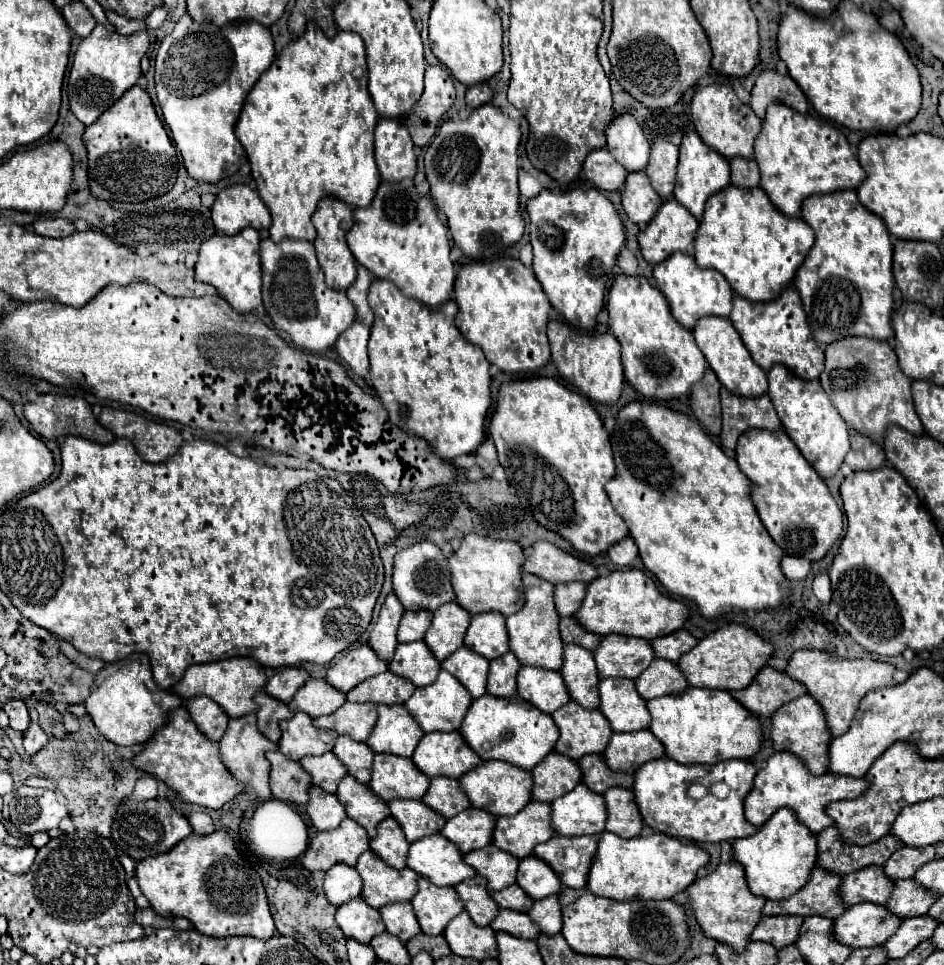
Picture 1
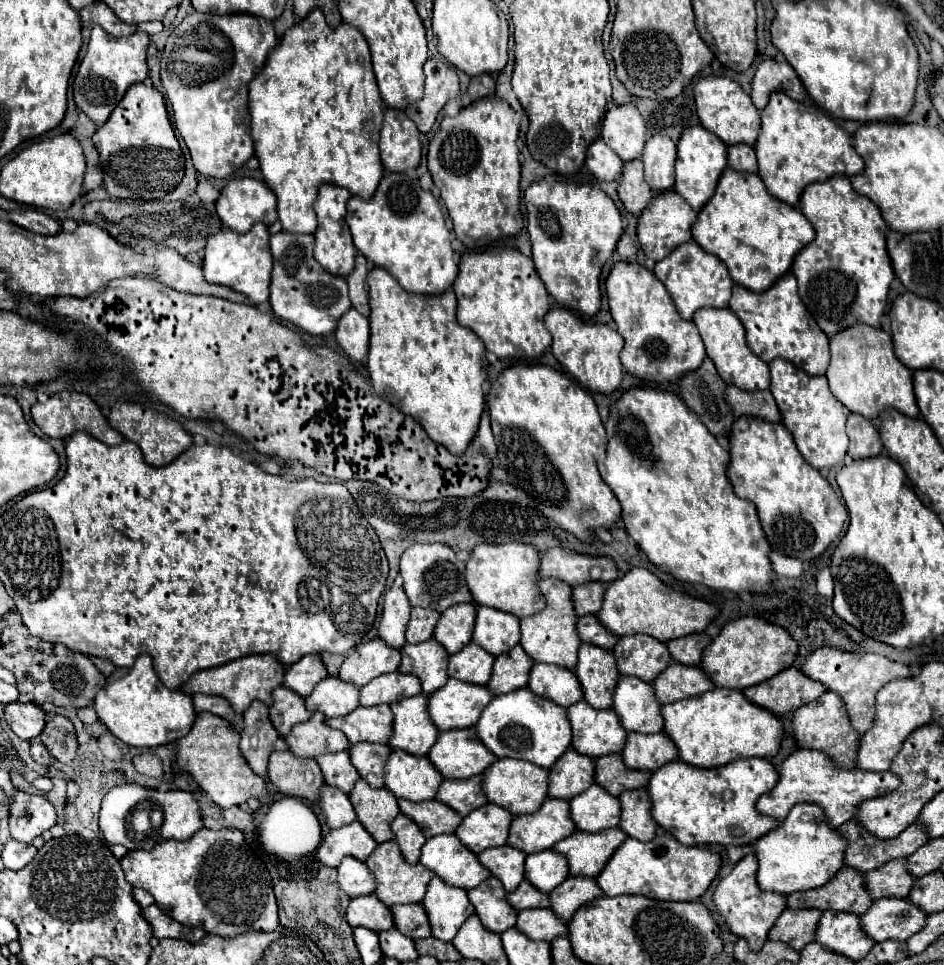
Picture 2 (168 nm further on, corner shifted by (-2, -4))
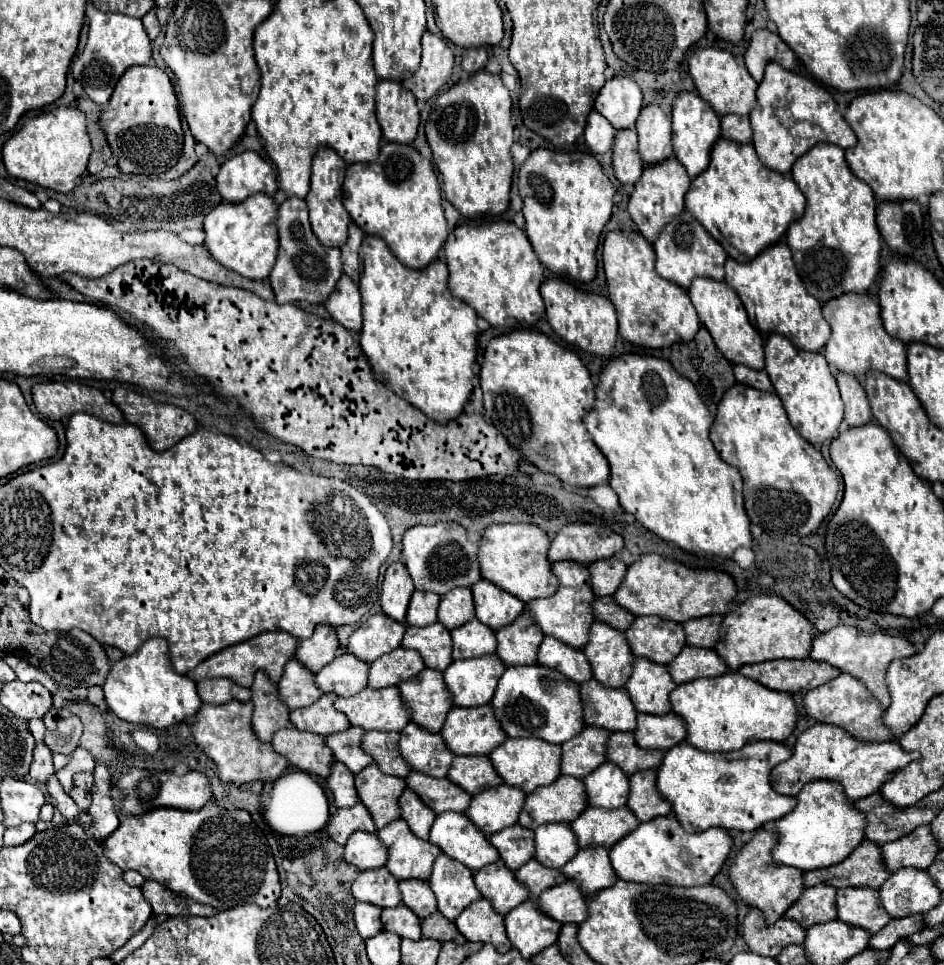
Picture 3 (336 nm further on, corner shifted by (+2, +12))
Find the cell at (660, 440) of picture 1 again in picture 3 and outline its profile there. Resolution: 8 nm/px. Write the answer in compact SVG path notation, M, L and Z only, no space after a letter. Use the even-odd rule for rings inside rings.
M622 354L608 360L600 372L596 402L586 414L588 432L610 464L608 484L618 494L620 506L644 528L688 552L730 558L740 546L752 548L750 520L742 500L742 478L714 450L708 438L714 418L700 400L694 384L680 376L668 360L650 354Z

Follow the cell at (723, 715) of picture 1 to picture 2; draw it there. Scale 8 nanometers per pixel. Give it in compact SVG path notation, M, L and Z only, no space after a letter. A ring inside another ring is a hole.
M714 688L694 698L664 704L662 718L664 732L678 748L678 758L698 768L716 768L752 756L770 758L778 752L784 732L782 722L774 714L750 704L742 692L724 688Z

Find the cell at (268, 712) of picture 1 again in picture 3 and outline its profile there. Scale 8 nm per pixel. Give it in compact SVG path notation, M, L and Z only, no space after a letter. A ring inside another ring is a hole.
M296 658L286 664L284 676L278 682L278 690L290 710L310 706L324 694L314 682L314 672L308 672L308 668L302 666Z

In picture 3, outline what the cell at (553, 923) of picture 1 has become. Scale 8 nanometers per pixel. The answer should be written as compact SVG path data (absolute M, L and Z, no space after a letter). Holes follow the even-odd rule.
M604 846L582 848L570 862L564 864L562 872L566 874L566 878L580 880L580 888L588 896L598 890L610 888L618 880L608 858L608 848Z

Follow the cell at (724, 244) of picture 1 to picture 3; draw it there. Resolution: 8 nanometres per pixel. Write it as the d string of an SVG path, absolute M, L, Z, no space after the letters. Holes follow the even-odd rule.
M718 138L710 152L708 168L696 176L686 192L686 210L712 234L738 262L752 260L760 250L778 242L786 228L804 212L806 198L788 174L766 168L752 144Z

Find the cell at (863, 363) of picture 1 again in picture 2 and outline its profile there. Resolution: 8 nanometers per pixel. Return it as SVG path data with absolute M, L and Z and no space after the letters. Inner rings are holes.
M858 324L858 328L846 328L846 332L832 336L826 378L830 382L830 392L852 414L878 420L884 410L894 408L908 418L920 416L912 390L912 372L894 356L892 338L884 330Z

